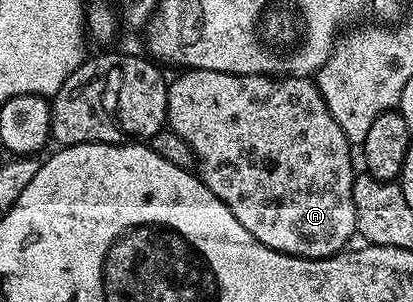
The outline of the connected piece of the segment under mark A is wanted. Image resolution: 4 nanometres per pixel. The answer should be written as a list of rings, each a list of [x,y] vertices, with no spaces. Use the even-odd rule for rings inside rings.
[[[185,69],[178,72],[178,75],[174,81],[170,80],[166,88],[165,99],[165,120],[168,128],[175,135],[179,137],[192,150],[193,160],[195,162],[196,172],[199,174],[200,180],[207,186],[214,195],[221,200],[222,203],[229,209],[231,215],[235,217],[247,229],[251,231],[251,235],[255,239],[259,239],[261,245],[271,247],[276,253],[290,253],[293,257],[333,257],[336,253],[342,252],[350,244],[348,243],[352,237],[355,237],[357,233],[357,220],[355,219],[355,199],[353,198],[353,178],[355,176],[355,170],[353,170],[353,157],[351,152],[351,146],[347,135],[343,131],[343,127],[339,127],[339,123],[335,123],[335,119],[331,115],[331,111],[327,107],[327,103],[323,99],[323,95],[317,89],[316,80],[308,77],[266,77],[265,75],[239,75],[238,73],[224,73],[223,71],[207,71],[206,69]]]

